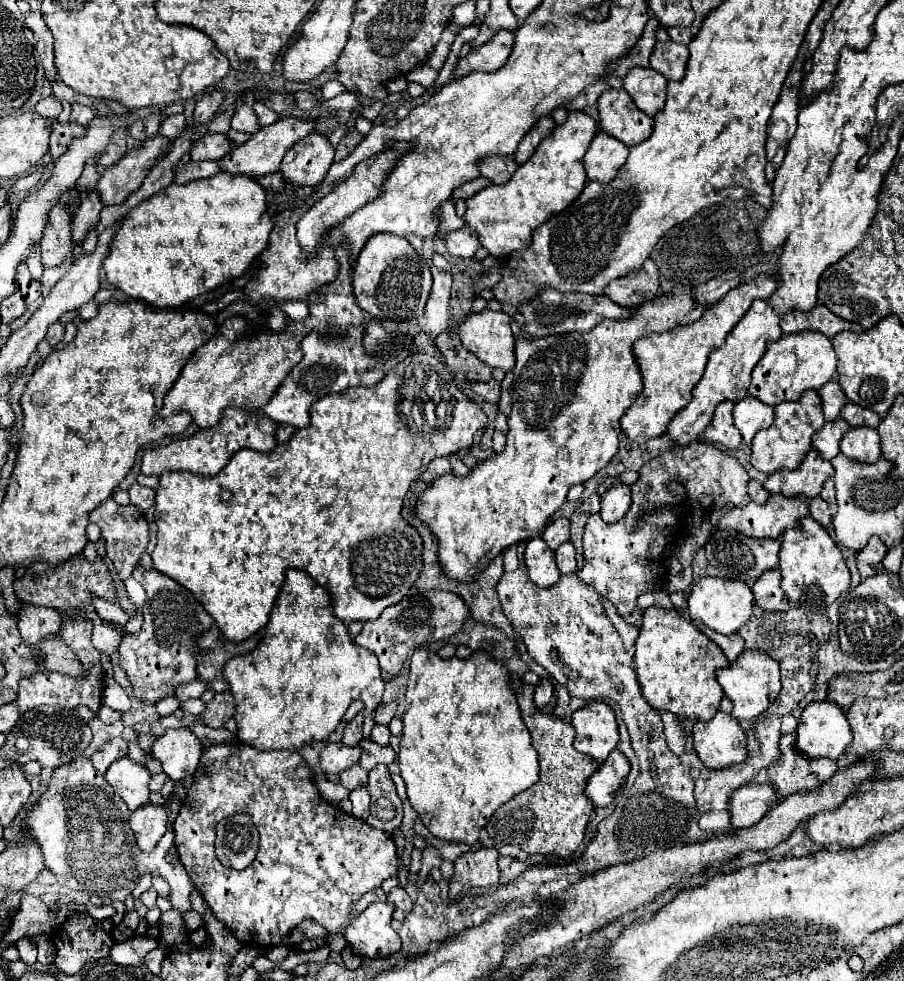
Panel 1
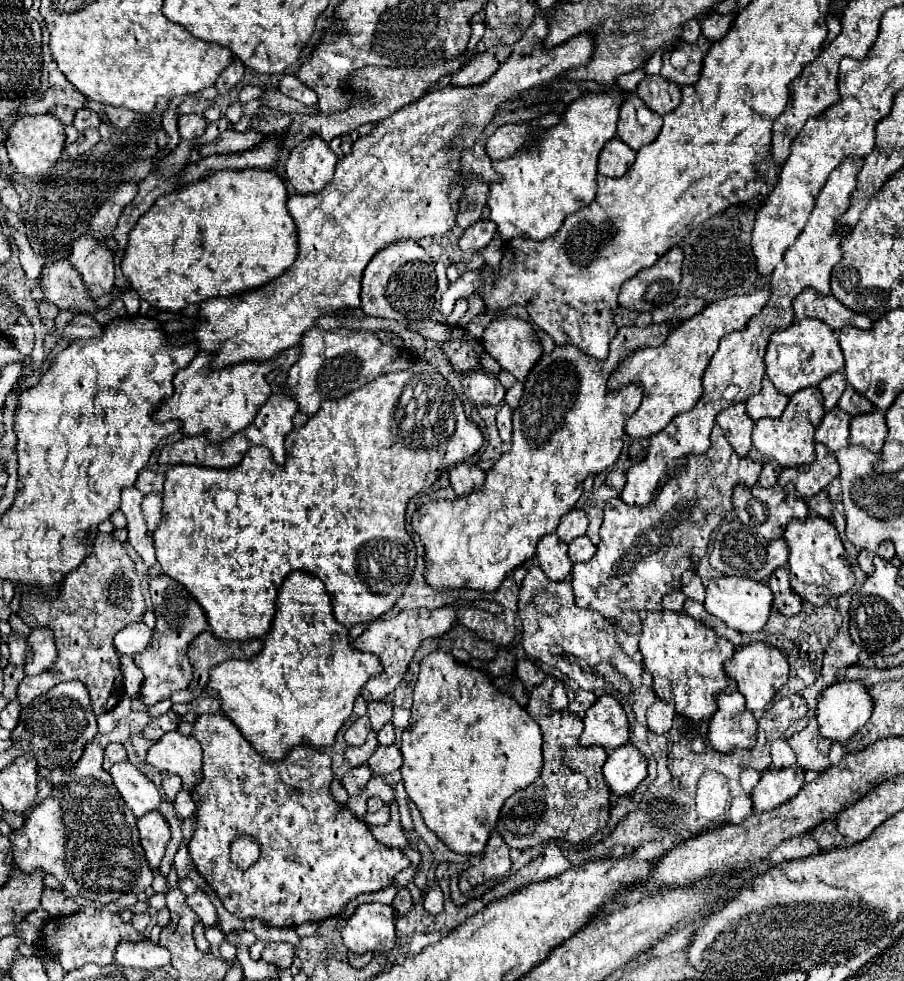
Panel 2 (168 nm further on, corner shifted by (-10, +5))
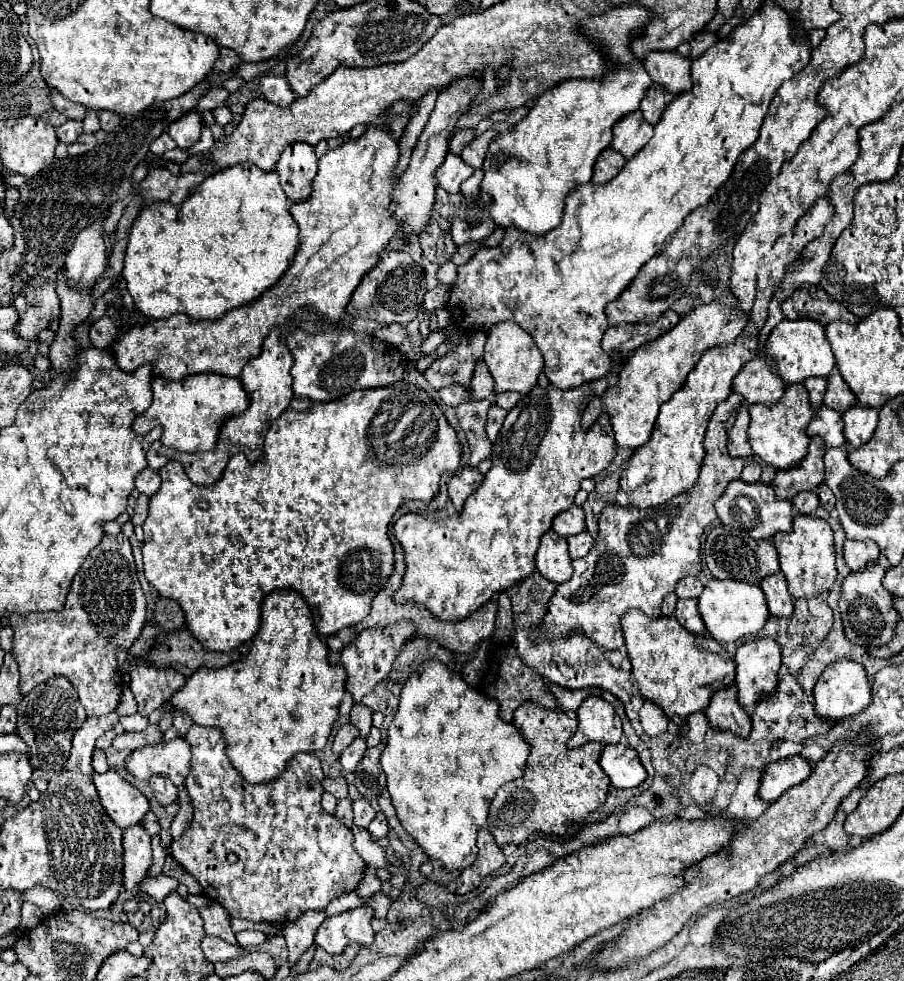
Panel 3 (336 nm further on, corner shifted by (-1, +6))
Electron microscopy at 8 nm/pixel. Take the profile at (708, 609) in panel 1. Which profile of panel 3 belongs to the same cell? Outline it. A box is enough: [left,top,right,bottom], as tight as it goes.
[697,579,769,643]

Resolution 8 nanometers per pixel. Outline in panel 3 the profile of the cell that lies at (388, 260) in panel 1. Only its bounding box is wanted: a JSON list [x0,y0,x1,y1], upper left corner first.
[347,251,425,325]

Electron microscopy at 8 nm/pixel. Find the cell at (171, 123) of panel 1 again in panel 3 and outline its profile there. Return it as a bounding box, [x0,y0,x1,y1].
[167,111,203,149]

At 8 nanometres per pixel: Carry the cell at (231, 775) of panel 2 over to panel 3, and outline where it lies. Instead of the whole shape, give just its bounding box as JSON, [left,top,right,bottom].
[171,725,367,925]

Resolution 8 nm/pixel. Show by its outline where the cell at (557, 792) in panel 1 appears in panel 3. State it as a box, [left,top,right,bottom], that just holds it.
[487,703,609,847]

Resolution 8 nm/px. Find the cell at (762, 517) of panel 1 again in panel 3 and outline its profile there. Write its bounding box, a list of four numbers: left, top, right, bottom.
[715,479,793,541]

